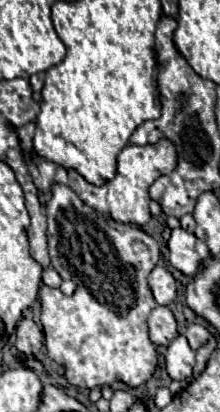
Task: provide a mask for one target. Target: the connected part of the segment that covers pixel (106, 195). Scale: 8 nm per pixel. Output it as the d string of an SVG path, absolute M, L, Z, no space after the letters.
M161 140L159 144L153 146L131 146L127 144L121 154L117 156L117 174L113 180L105 182L103 186L89 184L79 172L69 170L69 186L77 192L77 196L95 208L99 214L105 218L111 218L115 222L125 222L125 224L137 224L143 226L149 222L149 186L161 176L169 174L177 164L177 154L175 146L169 140Z

